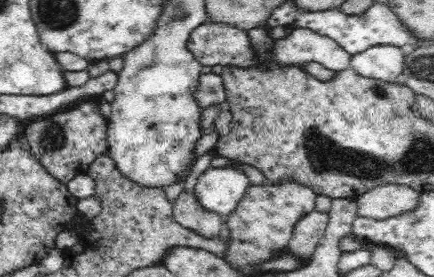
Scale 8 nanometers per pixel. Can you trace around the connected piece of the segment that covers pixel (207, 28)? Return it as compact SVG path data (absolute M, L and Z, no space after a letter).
M226 23L201 24L189 34L187 46L202 66L217 70L228 65L248 68L262 62L252 49L248 32Z

